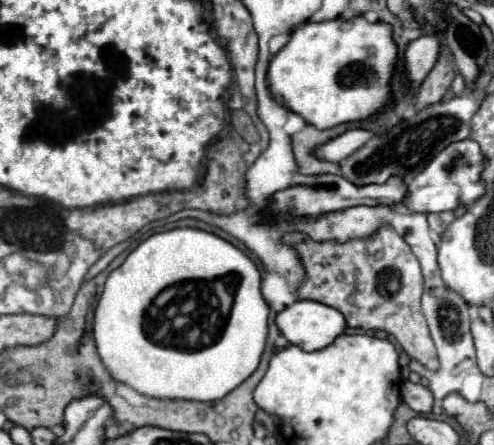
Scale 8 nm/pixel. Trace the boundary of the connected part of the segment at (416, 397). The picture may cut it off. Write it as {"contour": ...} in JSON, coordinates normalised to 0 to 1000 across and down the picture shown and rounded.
{"contour":[[[822,854],[814,863],[814,903],[850,930],[870,930],[879,912],[879,890],[862,867]]]}

